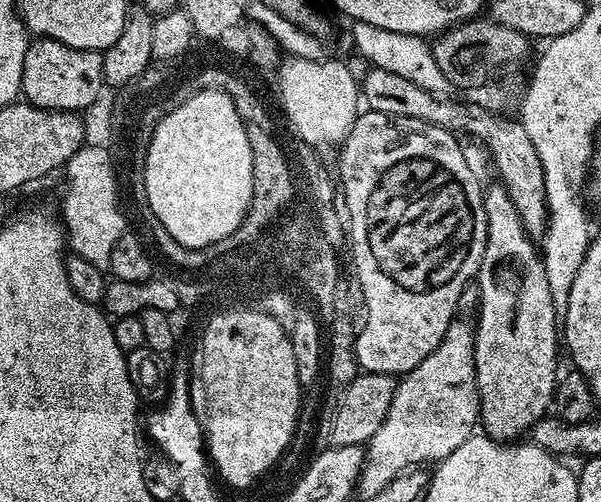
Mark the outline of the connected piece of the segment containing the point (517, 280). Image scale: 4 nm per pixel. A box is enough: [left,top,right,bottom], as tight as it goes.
[474,182,558,442]

